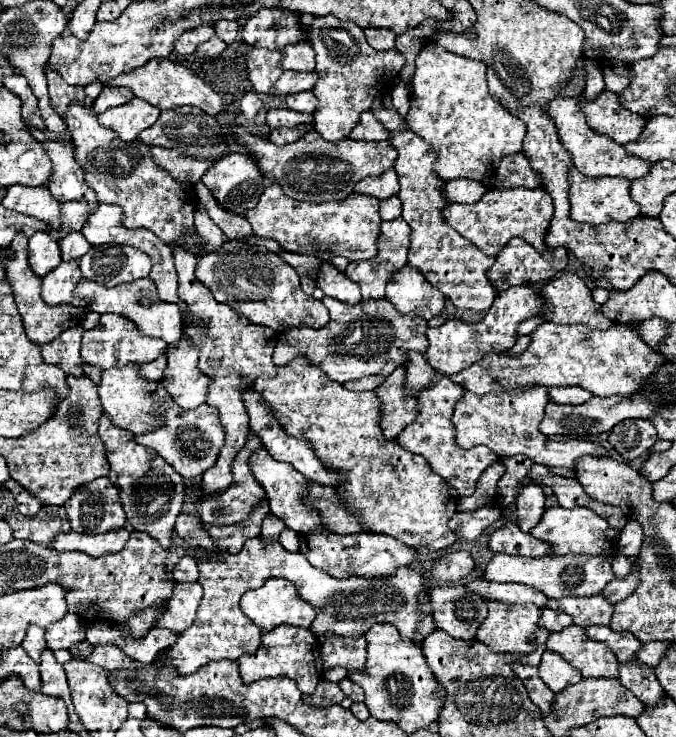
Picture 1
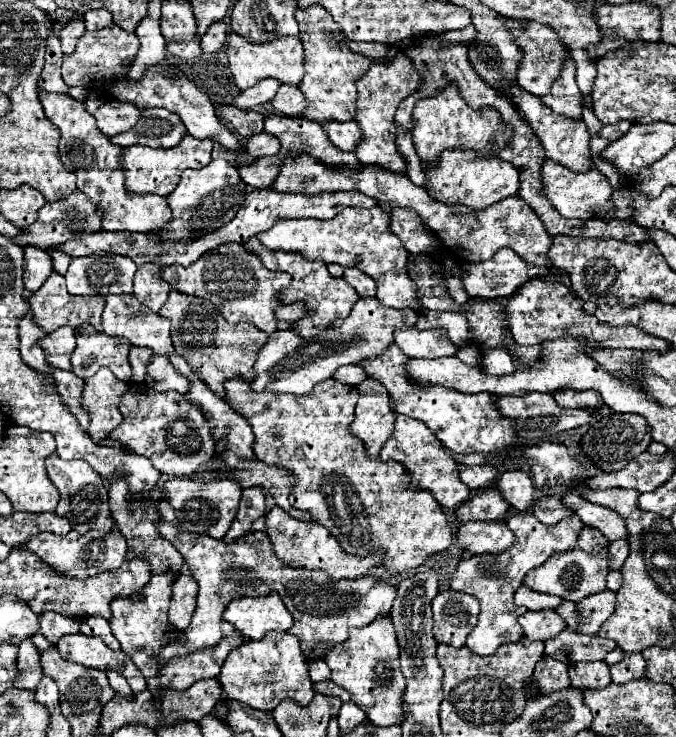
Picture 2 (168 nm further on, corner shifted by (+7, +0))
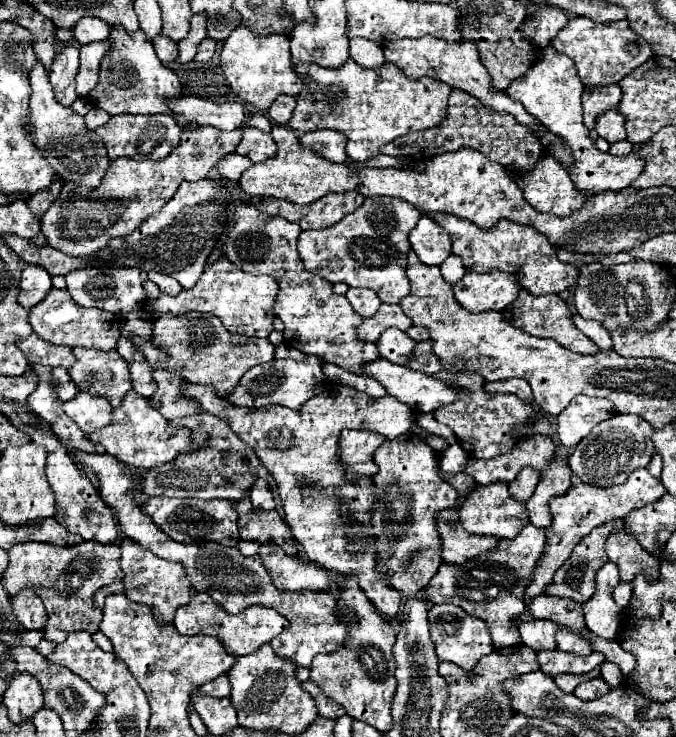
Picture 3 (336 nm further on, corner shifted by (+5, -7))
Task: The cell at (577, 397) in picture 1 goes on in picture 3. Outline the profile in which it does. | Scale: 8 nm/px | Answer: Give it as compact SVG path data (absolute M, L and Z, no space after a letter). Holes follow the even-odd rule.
M576 396L570 406L558 414L558 438L562 446L576 446L596 424L610 416L614 416L614 406L608 398Z

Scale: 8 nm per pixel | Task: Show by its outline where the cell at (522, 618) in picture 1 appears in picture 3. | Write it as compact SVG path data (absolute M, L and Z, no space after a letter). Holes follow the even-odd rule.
M528 524L516 538L508 542L500 540L494 550L488 550L478 558L470 558L464 564L442 564L432 582L426 586L428 590L424 588L420 596L432 604L454 604L464 612L482 618L490 628L496 650L514 646L518 644L520 634L516 628L512 628L512 618L524 612L524 590L532 578L534 566L540 560L544 546L544 530ZM476 560L490 564L476 564Z

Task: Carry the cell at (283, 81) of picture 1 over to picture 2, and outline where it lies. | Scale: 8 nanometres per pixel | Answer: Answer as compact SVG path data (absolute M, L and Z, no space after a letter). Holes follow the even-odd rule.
M262 79L262 83L242 91L234 101L232 105L236 105L238 109L248 109L252 105L260 105L260 103L268 103L274 99L278 87L282 83L278 83L278 79Z

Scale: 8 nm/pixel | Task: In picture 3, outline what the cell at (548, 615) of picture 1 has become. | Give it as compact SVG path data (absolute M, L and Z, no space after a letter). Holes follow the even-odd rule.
M532 620L532 622L520 624L522 642L536 652L538 650L556 650L556 642L554 642L556 630L558 630L558 626L548 620Z

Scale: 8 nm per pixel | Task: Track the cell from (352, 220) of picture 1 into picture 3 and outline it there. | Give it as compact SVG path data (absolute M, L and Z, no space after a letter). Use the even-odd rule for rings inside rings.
M368 196L360 208L346 214L334 226L302 232L298 238L298 252L304 268L320 274L324 280L332 284L344 282L354 288L370 288L382 302L396 304L410 294L404 268L410 250L408 234L412 232L412 226L416 226L418 218L420 212L402 198Z

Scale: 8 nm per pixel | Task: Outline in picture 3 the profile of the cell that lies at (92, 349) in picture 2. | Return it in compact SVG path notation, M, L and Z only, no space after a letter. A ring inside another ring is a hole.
M78 346L72 352L76 362L68 368L68 374L76 388L80 392L88 390L90 394L104 396L116 408L124 394L132 388L126 360L116 350L100 352Z

